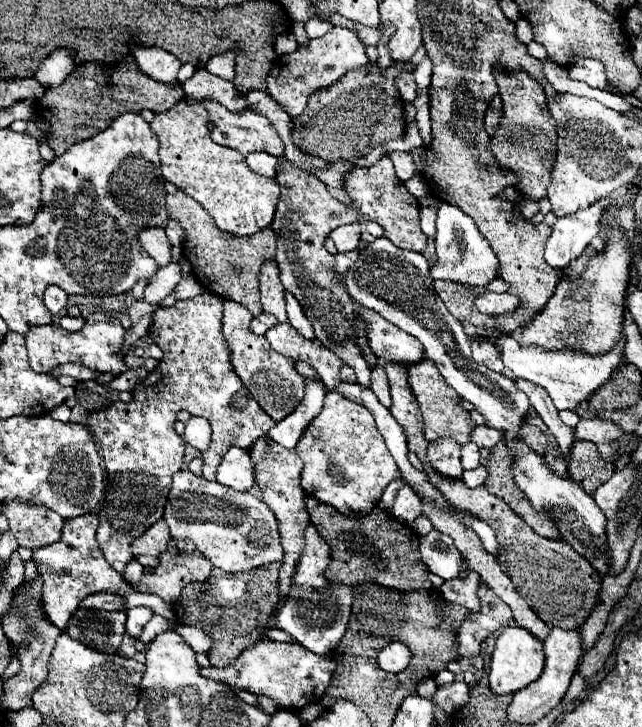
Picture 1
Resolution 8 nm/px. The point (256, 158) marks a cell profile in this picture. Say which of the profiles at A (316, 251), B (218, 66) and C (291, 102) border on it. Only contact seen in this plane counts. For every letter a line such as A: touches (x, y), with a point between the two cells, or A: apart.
A: touches (276, 170)
B: apart
C: apart

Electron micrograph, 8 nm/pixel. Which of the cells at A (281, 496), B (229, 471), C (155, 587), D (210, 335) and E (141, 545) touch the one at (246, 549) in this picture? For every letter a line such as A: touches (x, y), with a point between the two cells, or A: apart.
A: touches (277, 527)
B: touches (230, 487)
C: touches (196, 547)
D: touches (168, 493)
E: touches (168, 526)

